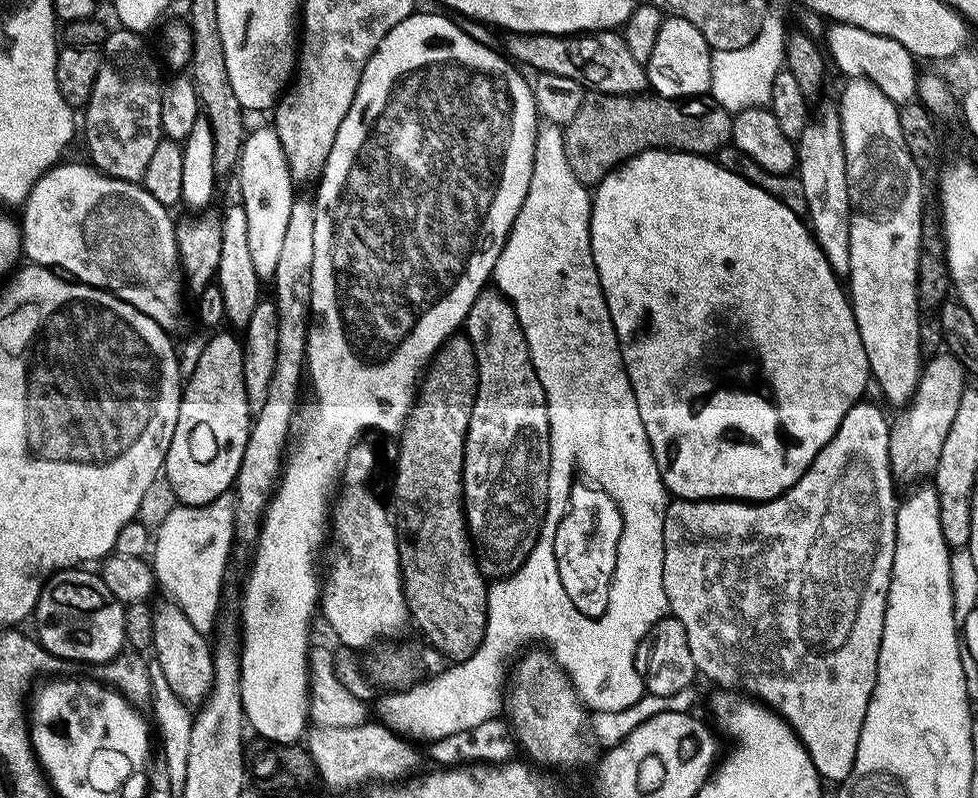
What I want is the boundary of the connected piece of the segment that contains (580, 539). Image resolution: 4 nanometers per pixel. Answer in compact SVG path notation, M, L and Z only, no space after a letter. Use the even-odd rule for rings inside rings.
M573 507L570 515L566 514L553 535L553 563L557 579L565 594L566 602L572 604L576 615L587 621L600 620L609 609L611 583L600 584L600 552L596 549L596 539L600 536L600 512L596 508ZM572 516L576 521L572 521Z

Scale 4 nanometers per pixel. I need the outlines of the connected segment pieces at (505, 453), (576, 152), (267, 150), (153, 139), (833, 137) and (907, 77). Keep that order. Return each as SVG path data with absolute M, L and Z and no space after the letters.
M485 290L474 302L474 306L468 315L466 325L466 335L472 341L474 354L476 355L476 365L478 366L478 390L476 398L472 401L472 417L470 418L470 430L468 431L468 441L464 447L464 495L462 505L464 512L468 515L468 528L472 531L472 536L476 539L478 547L484 551L483 571L492 578L507 578L520 571L520 567L530 558L532 551L536 549L536 543L540 540L540 529L544 526L544 519L548 517L548 495L550 494L550 462L552 461L552 427L550 426L550 414L548 413L548 399L546 390L538 378L538 374L532 365L528 343L524 337L522 326L516 317L516 311L512 305L500 295L496 290Z
M592 94L585 99L582 110L578 110L578 118L574 118L574 122L570 122L568 127L564 129L564 145L566 146L566 162L570 162L570 170L574 174L574 178L578 178L578 182L582 182L586 186L598 186L603 180L617 168L625 165L628 161L633 160L635 156L641 156L649 150L654 152L685 152L691 156L715 157L717 152L732 144L732 121L733 113L727 112L721 104L717 104L711 98L689 98L687 100L671 100L665 96L655 94L645 94L643 96L601 96Z
M275 127L260 128L253 136L251 133L245 139L244 152L240 155L238 165L239 176L239 199L246 210L246 218L250 225L250 255L254 262L254 270L258 270L260 281L272 282L276 278L290 216L298 201L298 188L293 181L292 171L286 162L286 154L282 150L282 142Z
M125 30L117 31L109 35L102 47L104 65L82 116L82 140L84 136L87 159L97 172L122 182L140 184L146 178L146 169L158 146L166 139L162 126L165 81L160 80L160 68L151 50L144 45L145 37Z
M824 102L818 108L818 116L811 117L808 128L802 134L796 150L798 175L806 190L807 219L810 231L818 246L826 254L830 266L841 278L850 277L850 230L852 229L852 203L850 182L846 166L844 135L840 121L840 109L835 103Z
M833 23L829 28L828 42L832 50L832 54L830 52L830 60L833 65L836 63L845 72L845 77L856 78L861 76L871 84L876 84L878 90L882 90L882 94L886 94L886 98L890 98L897 106L905 106L904 104L917 99L918 71L916 72L916 65L918 65L918 60L906 46L902 46L901 42L880 37L878 34L867 33L866 30L856 29L848 24Z

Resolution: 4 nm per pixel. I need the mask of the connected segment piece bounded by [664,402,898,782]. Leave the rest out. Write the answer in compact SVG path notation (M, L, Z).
M861 402L855 404L850 410L850 414L846 414L846 418L842 422L842 426L838 426L838 434L834 434L834 438L824 447L818 454L818 458L808 467L808 473L790 489L779 496L777 500L769 500L767 502L756 502L749 506L744 502L717 502L714 500L677 500L673 499L669 503L666 510L666 562L664 563L664 585L666 586L666 598L671 615L678 622L682 622L682 626L686 626L686 638L690 638L690 650L694 653L694 666L697 673L701 677L704 676L708 680L713 680L720 690L732 690L736 685L736 672L732 667L735 666L740 671L739 687L751 699L761 703L766 708L772 709L776 715L788 721L788 725L796 731L796 736L806 746L806 750L810 754L810 758L814 762L814 766L818 770L821 780L825 782L843 782L850 778L850 774L854 770L854 762L858 758L858 742L862 742L862 726L866 726L866 714L870 710L870 702L874 698L874 690L878 682L878 658L882 654L882 634L886 630L886 606L888 605L888 595L890 594L890 582L894 574L894 554L896 553L896 513L898 511L898 499L896 500L896 488L898 489L897 481L892 474L892 463L890 462L890 438L892 437L893 425L888 424L888 420L884 417L884 412L876 404L868 404L869 402Z

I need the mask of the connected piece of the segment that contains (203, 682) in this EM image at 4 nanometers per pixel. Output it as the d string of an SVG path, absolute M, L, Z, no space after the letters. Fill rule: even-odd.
M164 602L161 608L157 607L153 611L154 624L154 642L152 648L156 652L156 660L160 663L159 675L166 683L173 688L173 693L180 700L181 705L189 706L193 710L199 709L201 705L207 701L212 694L212 685L216 682L216 665L214 661L213 649L208 649L205 637L198 630L194 630L194 626L190 626L190 622L186 618L186 614L177 608L175 603Z

